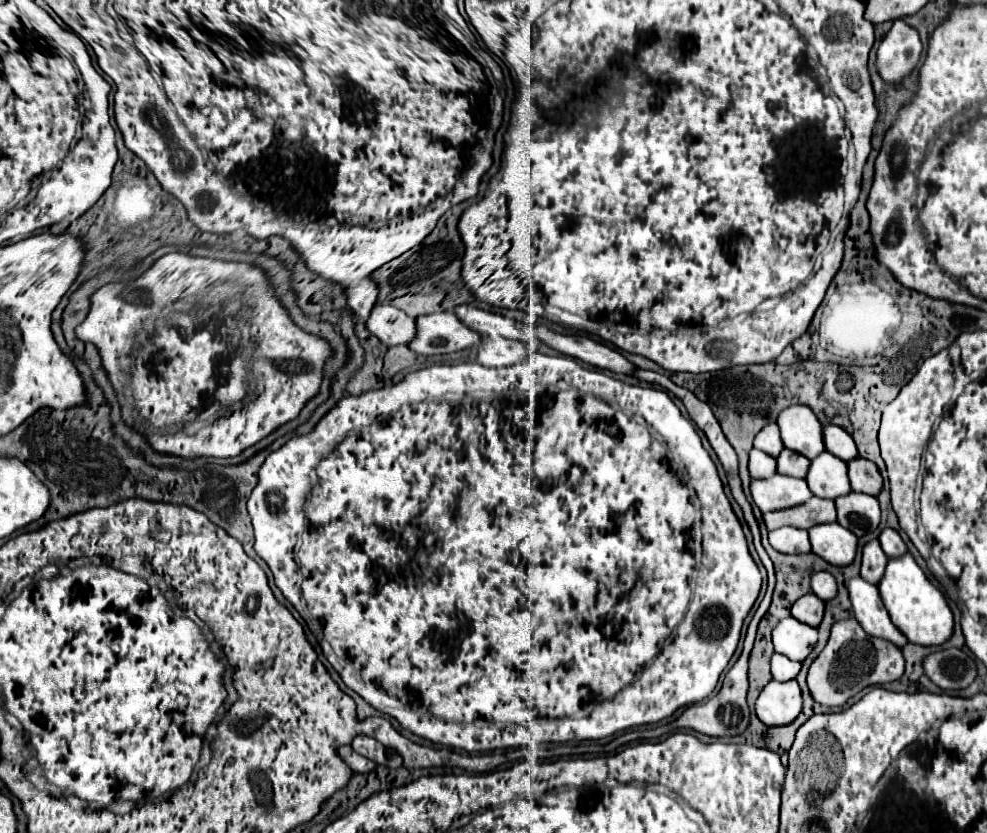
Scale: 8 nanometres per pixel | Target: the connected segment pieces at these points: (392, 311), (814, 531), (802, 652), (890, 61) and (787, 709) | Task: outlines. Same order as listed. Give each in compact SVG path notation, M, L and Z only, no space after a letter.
M379 304L373 308L367 320L367 330L387 346L411 344L417 334L413 318L409 318L405 312L393 306L379 306Z
M839 524L809 528L813 552L833 566L849 566L857 554L857 536Z
M791 616L781 620L773 630L775 652L791 660L803 662L811 654L815 644L817 644L817 630L807 624L797 622Z
M895 20L889 34L883 38L877 50L877 68L883 80L903 80L919 62L921 40L917 30L907 26L903 20Z
M771 680L757 698L757 716L765 726L787 726L803 708L801 688L797 680L775 682Z

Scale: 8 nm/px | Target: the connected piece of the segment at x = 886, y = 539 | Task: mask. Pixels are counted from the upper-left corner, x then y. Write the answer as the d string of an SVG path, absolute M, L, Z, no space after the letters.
M883 530L881 532L881 536L879 536L879 544L881 544L881 548L883 548L883 552L889 556L889 558L897 558L897 556L903 556L903 552L907 552L907 546L905 546L905 542L901 540L901 536L899 536L899 532L895 532L895 530Z

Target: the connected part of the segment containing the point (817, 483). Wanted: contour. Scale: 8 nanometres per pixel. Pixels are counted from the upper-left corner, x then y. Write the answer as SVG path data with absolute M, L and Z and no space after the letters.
M823 452L811 462L807 484L815 496L827 500L837 500L851 492L847 464L829 452Z

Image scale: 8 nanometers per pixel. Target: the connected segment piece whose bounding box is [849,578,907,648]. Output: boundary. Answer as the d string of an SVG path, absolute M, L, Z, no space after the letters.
M853 578L849 582L849 596L855 618L869 636L889 640L897 648L903 648L907 644L907 638L891 622L877 586L865 582L863 578Z

